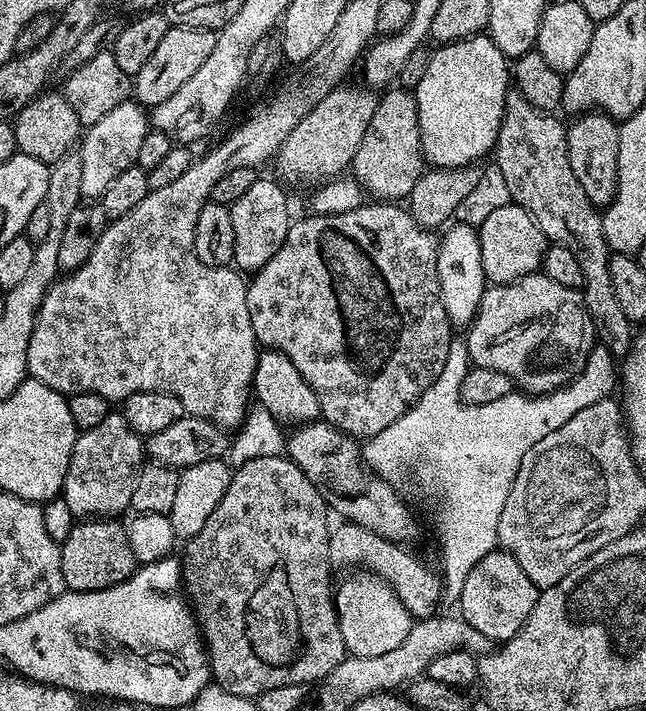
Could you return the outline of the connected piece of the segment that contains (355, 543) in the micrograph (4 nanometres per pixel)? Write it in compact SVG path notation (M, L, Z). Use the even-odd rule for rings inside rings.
M340 522L340 525L331 529L328 537L328 559L333 565L352 564L348 566L359 566L361 569L372 572L376 576L382 577L389 586L396 592L396 597L406 606L406 610L416 620L425 620L431 616L437 615L440 604L440 588L442 592L442 576L439 571L436 572L428 564L423 564L414 553L411 547L404 544L395 544L394 541L382 538L374 532L368 530L366 526L360 526L351 522Z

